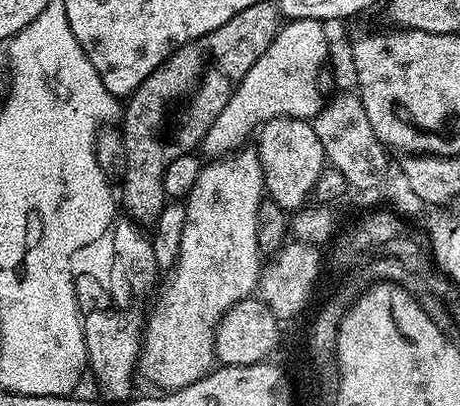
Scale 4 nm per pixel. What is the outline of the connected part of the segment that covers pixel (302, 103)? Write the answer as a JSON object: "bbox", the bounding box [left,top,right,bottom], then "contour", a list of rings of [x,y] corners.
{"bbox":[200,18,330,158],"contour":[[[310,18],[289,20],[281,26],[270,48],[251,66],[217,120],[207,130],[200,146],[207,158],[220,158],[239,150],[249,140],[251,132],[253,134],[278,116],[307,120],[318,116],[326,104],[320,83],[330,79],[325,70],[330,47],[324,27],[321,20]]]}

